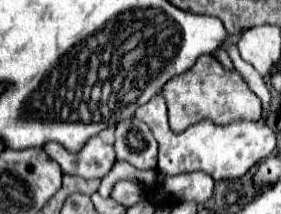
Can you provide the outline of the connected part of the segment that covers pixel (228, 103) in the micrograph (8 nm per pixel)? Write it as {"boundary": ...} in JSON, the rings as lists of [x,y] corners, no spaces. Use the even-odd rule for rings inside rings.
{"boundary":[[[214,55],[198,57],[196,63],[188,71],[172,77],[164,85],[162,97],[166,99],[166,105],[168,105],[170,127],[176,133],[182,133],[184,129],[188,129],[190,125],[194,125],[196,121],[202,121],[202,119],[210,119],[216,125],[228,125],[238,119],[258,121],[262,115],[260,99],[248,87],[248,83],[242,79],[242,75],[236,69],[232,69],[232,71],[224,69],[222,63]]]}

